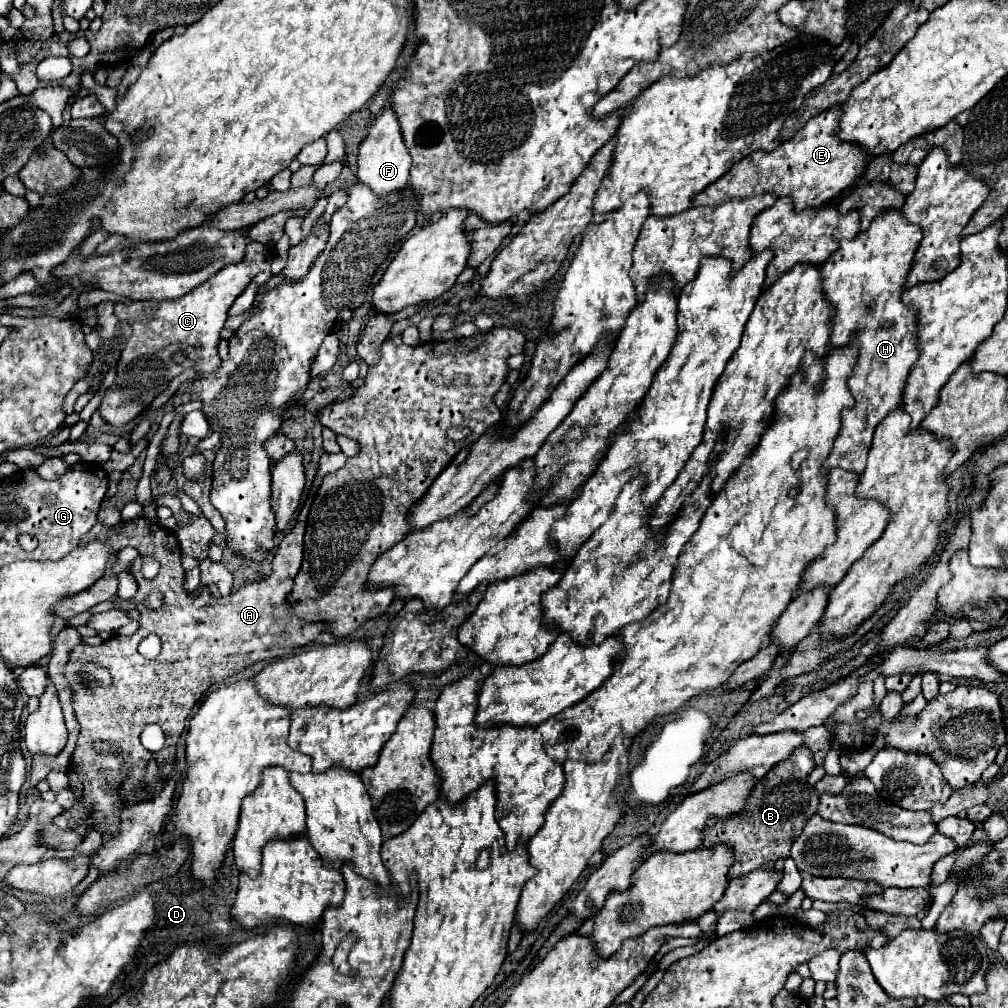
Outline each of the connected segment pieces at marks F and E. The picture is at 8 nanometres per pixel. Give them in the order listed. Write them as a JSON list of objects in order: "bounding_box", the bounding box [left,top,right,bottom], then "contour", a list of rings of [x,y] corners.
[{"bounding_box":[357,108,411,198],"contour":[[[387,108],[375,118],[375,122],[369,128],[367,138],[363,140],[363,144],[359,148],[357,178],[361,184],[369,186],[371,192],[375,192],[379,198],[383,198],[387,194],[403,192],[409,188],[409,168],[411,168],[411,156],[407,154],[407,148],[403,144],[397,116],[395,116],[393,108]]]},{"bounding_box":[691,106,869,212],"contour":[[[841,106],[829,108],[811,118],[791,140],[783,142],[775,152],[753,152],[747,160],[739,160],[731,172],[723,174],[711,188],[695,196],[691,206],[719,206],[733,198],[751,198],[755,194],[775,194],[777,198],[791,198],[797,212],[829,202],[839,192],[849,188],[865,172],[869,156],[857,144],[839,142],[835,136],[841,116]]]}]

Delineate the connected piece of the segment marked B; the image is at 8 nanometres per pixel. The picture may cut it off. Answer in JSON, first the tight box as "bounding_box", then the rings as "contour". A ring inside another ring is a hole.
{"bounding_box":[703,746,819,878],"contour":[[[803,746],[797,748],[787,760],[779,762],[765,778],[753,788],[743,814],[731,820],[719,820],[705,828],[703,846],[729,844],[735,852],[735,864],[731,866],[729,878],[739,878],[755,868],[771,866],[779,858],[787,858],[791,844],[801,836],[807,820],[817,812],[819,796],[813,786],[807,784],[807,776],[815,768],[813,752]]]}

